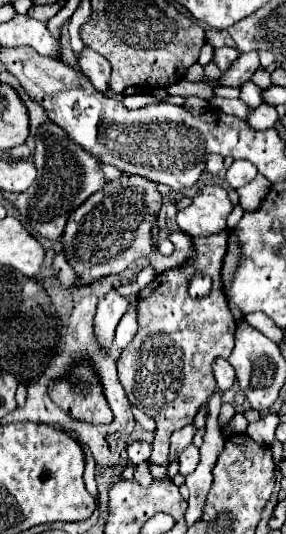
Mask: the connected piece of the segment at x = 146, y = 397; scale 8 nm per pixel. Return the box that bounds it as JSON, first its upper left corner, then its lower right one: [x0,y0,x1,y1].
[118,232,236,466]

